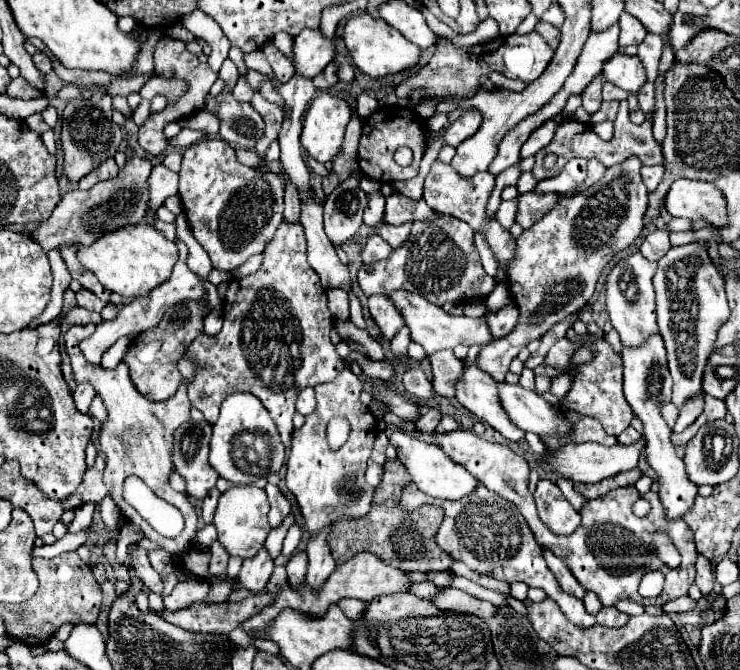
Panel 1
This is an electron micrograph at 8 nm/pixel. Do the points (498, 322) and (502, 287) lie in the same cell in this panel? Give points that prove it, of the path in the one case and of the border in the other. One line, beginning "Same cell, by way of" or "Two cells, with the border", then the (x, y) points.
Two cells, with the border (487, 312), (494, 313), (496, 311), (501, 311), (504, 307), (507, 307), (512, 302)

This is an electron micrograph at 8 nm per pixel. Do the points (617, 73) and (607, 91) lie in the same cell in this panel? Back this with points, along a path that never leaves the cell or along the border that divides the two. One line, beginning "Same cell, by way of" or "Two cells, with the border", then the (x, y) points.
Two cells, with the border (605, 80), (614, 83), (616, 87), (619, 87), (620, 89), (623, 89), (624, 91), (627, 91), (630, 94)

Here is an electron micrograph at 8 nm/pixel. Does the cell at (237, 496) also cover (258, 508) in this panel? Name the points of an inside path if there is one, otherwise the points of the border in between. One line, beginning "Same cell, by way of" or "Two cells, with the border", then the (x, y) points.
Same cell, by way of (248, 507)

